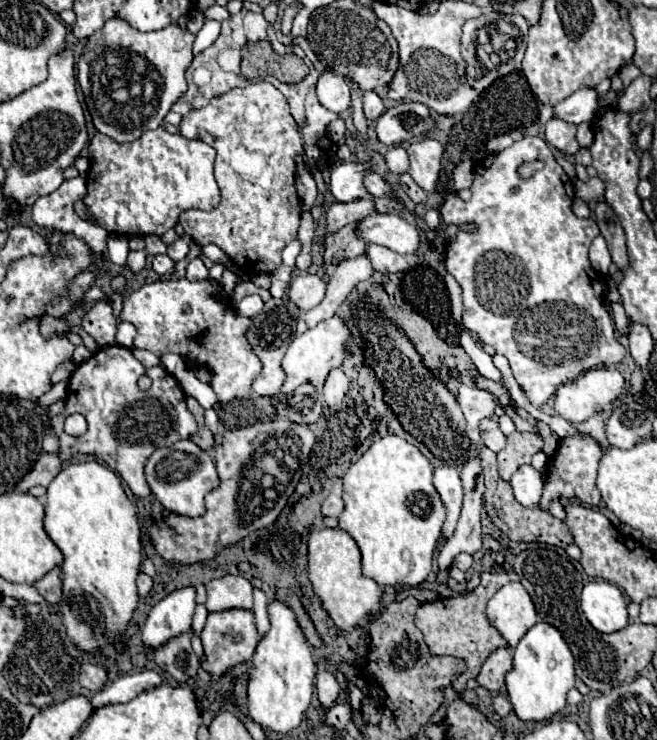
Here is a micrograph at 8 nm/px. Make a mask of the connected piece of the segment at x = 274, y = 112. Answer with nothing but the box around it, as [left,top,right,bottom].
[179,81,303,273]

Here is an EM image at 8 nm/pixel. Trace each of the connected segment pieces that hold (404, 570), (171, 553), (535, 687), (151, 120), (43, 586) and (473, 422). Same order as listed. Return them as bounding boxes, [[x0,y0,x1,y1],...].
[[339,435,443,587],[147,419,315,565],[505,623,575,721],[77,17,195,143],[35,567,61,603],[457,385,497,449]]

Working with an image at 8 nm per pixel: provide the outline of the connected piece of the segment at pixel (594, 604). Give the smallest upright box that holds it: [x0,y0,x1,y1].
[581,581,629,633]

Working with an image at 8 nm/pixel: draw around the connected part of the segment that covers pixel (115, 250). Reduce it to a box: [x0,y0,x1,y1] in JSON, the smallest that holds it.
[107,233,129,269]

